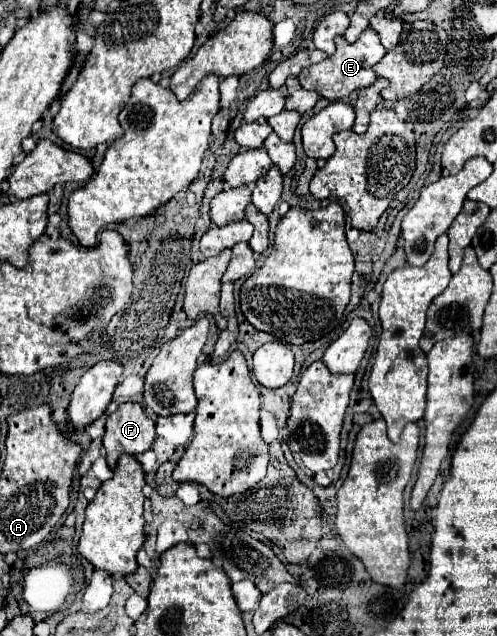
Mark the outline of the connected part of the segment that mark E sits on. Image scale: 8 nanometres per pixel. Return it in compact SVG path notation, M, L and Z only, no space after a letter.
M366 28L354 44L348 44L344 36L338 36L336 38L336 52L332 56L328 56L326 60L302 70L302 74L298 76L298 82L306 90L314 90L326 100L342 100L342 98L350 96L354 90L362 90L366 86L372 86L378 80L372 66L378 64L380 58L384 58L384 54L386 54L386 50L380 44L380 36L372 28Z

